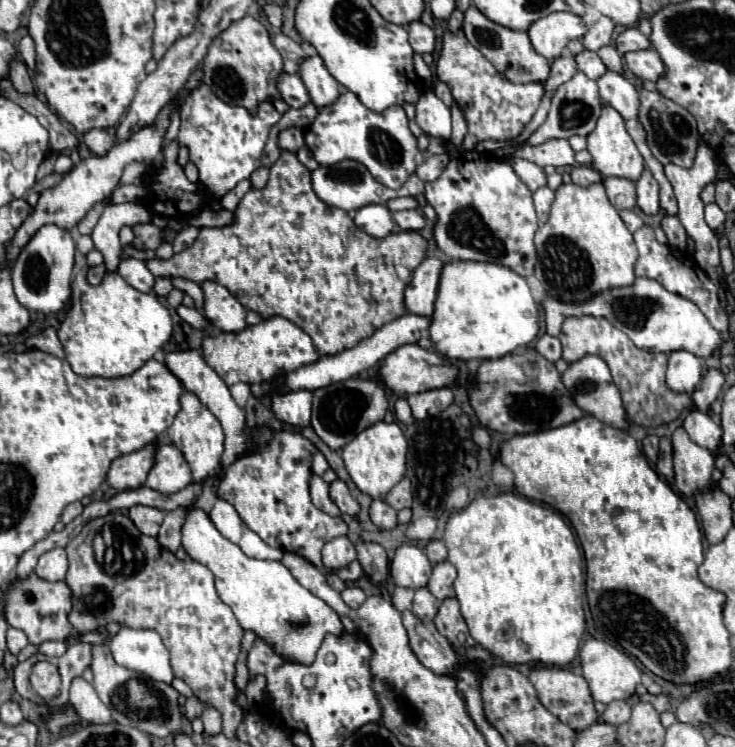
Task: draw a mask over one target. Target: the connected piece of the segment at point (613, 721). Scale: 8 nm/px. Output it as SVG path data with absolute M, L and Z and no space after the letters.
M623 700L611 702L601 716L601 720L611 726L621 726L621 724L629 722L629 718L631 718L631 706L629 706L629 702L623 702Z

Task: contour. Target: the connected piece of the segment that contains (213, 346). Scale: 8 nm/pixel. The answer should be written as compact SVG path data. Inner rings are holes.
M271 316L255 326L247 326L237 334L215 332L213 336L207 336L203 340L203 358L225 380L227 386L233 386L237 382L265 382L279 376L281 372L291 372L299 366L313 364L319 360L319 352L303 328L289 322L287 318Z

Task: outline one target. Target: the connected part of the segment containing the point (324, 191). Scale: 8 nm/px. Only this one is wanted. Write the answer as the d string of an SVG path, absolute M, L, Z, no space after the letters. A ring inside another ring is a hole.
M343 160L343 162L333 164L333 166L319 166L317 170L311 172L311 182L313 182L315 194L323 202L327 202L329 206L341 208L345 212L355 212L355 210L359 210L363 206L369 206L369 204L385 204L391 198L397 198L395 190L385 188L383 184L379 184L371 176L371 172L355 160Z

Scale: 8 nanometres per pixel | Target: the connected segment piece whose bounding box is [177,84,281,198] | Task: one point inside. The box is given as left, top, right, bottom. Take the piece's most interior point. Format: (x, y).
(226, 143)

